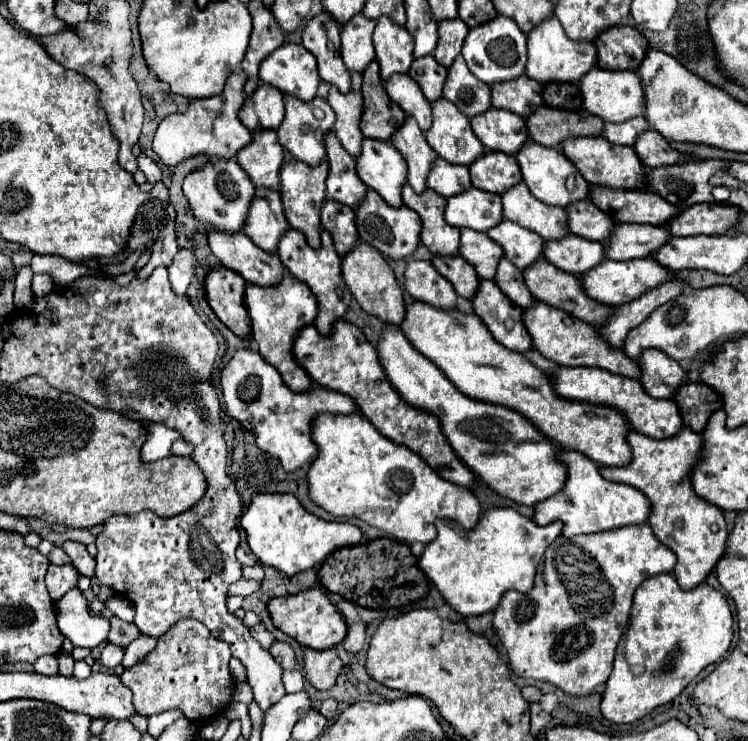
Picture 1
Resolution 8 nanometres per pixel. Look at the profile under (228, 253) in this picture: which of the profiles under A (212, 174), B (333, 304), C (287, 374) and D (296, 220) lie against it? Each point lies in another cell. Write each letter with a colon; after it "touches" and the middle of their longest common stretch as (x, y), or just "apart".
A: touches (225, 231)
B: touches (281, 262)
C: touches (266, 285)
D: apart

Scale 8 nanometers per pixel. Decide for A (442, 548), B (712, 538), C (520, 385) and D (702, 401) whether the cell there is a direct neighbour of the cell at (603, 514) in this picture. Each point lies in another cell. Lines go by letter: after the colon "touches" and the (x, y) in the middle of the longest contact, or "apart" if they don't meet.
A: touches (550, 523)
B: touches (628, 485)
C: touches (582, 454)
D: apart

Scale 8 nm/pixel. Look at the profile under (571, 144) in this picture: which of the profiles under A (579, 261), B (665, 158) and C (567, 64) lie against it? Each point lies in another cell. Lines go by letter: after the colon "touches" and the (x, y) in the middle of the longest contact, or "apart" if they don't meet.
A: apart
B: touches (638, 157)
C: apart

